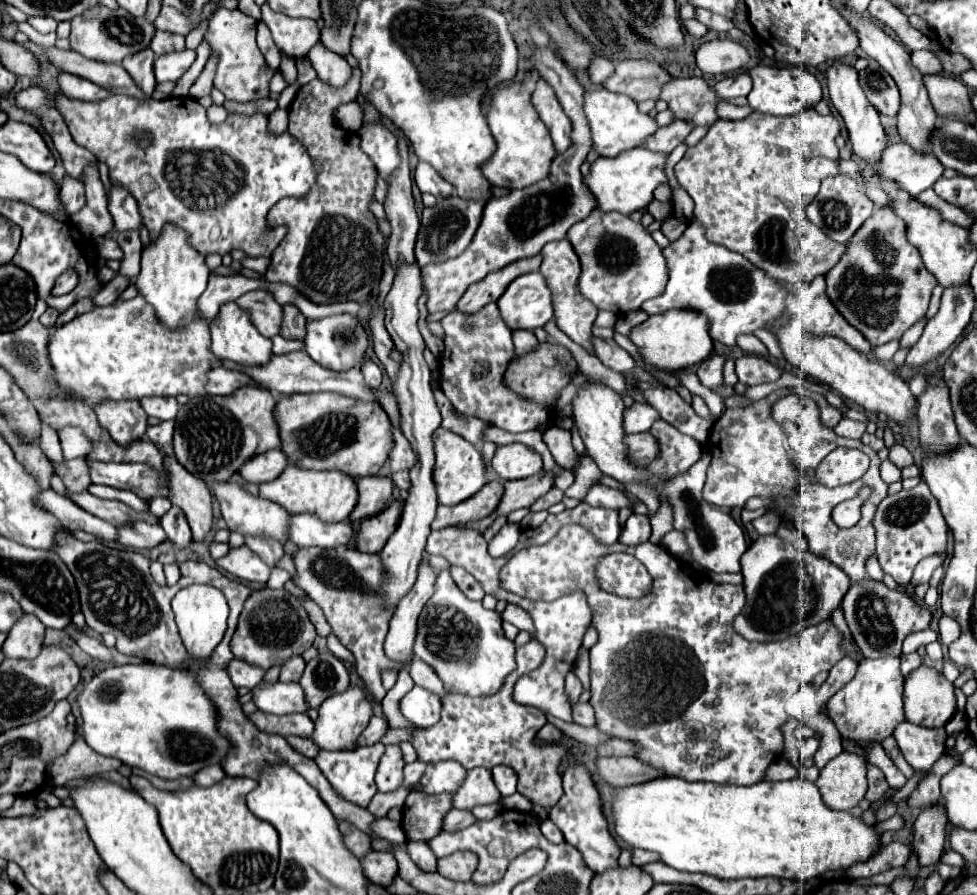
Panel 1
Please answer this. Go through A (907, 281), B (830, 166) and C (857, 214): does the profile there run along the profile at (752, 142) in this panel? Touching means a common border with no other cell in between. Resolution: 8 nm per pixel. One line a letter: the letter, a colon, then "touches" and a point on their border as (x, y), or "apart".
A: touches (838, 260)
B: touches (815, 157)
C: touches (825, 233)

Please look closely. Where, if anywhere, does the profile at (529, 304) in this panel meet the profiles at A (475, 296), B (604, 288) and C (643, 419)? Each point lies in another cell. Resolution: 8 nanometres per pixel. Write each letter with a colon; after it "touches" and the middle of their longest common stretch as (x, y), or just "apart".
A: touches (514, 279)
B: apart
C: apart

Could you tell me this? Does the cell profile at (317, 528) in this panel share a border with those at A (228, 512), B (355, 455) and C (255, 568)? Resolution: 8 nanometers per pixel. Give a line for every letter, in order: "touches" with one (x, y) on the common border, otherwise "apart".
A: touches (287, 527)
B: apart
C: apart

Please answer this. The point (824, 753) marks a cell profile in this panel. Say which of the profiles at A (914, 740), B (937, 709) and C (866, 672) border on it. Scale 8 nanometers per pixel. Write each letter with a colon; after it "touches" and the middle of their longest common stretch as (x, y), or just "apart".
A: apart
B: apart
C: touches (833, 723)

